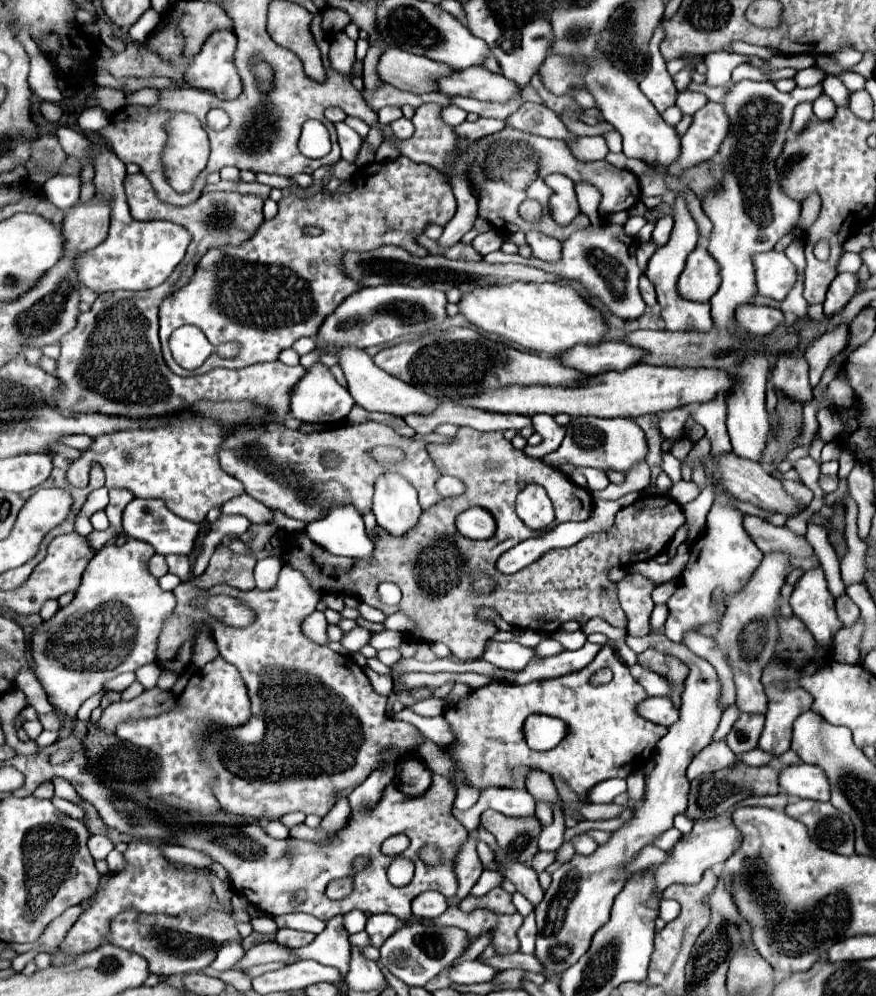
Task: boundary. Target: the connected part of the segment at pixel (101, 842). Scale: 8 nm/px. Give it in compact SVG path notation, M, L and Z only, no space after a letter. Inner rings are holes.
M92 835L88 841L88 849L94 859L106 859L106 855L114 849L114 845L106 835Z

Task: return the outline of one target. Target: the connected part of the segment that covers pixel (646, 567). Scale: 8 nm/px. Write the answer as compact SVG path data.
M682 543L682 545L678 547L674 559L670 559L666 565L660 565L660 563L656 563L654 559L650 559L650 561L642 561L642 563L634 563L634 565L630 567L630 571L644 575L644 577L650 579L654 585L662 585L662 583L668 583L668 581L674 581L674 579L680 577L682 569L686 567L688 553L690 553L690 547L688 547L686 543Z

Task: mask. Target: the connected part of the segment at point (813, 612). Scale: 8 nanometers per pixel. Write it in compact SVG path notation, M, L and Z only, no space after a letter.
M820 567L804 571L804 575L796 581L790 605L794 615L810 627L814 639L822 647L830 647L834 633L840 629L840 621L834 611L834 597L826 587Z

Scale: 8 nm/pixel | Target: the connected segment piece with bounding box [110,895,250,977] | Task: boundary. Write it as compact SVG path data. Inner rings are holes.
M234 895L232 905L234 915L218 911L210 913L210 917L154 917L134 911L120 913L110 925L110 943L144 957L148 961L148 969L160 977L202 971L210 965L210 961L214 961L214 953L222 941L240 937L236 931L236 921L250 921L250 901L244 895Z

